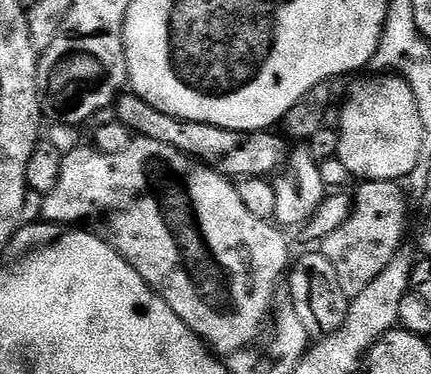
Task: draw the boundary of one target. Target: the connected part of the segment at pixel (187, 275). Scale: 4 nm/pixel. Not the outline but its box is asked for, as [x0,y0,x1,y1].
[41,136,292,355]

